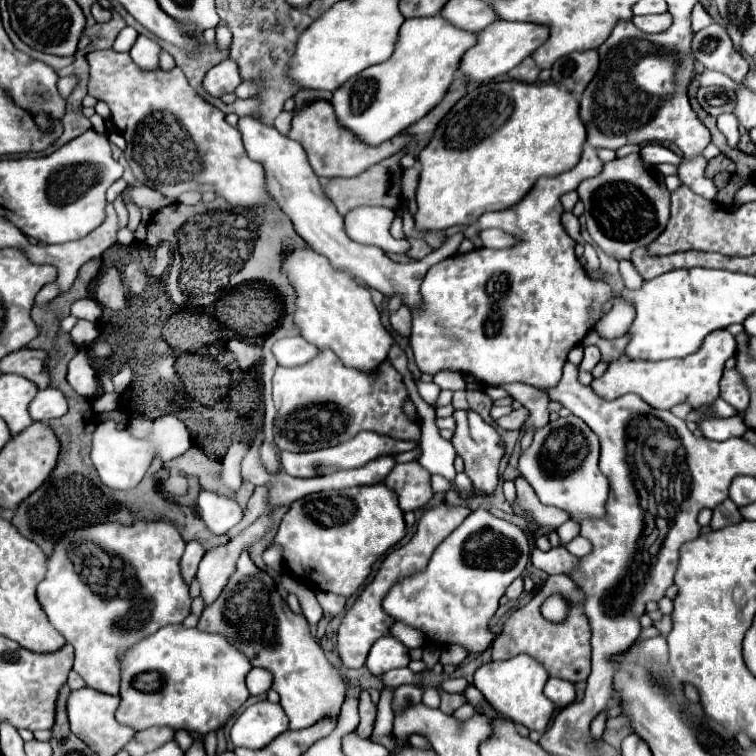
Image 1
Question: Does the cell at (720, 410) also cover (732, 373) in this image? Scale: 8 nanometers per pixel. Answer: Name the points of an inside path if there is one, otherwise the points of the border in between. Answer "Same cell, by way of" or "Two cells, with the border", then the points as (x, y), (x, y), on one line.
Two cells, with the border (720, 397), (723, 400), (725, 400), (725, 402), (729, 402), (731, 406), (734, 406), (738, 410), (738, 413)

